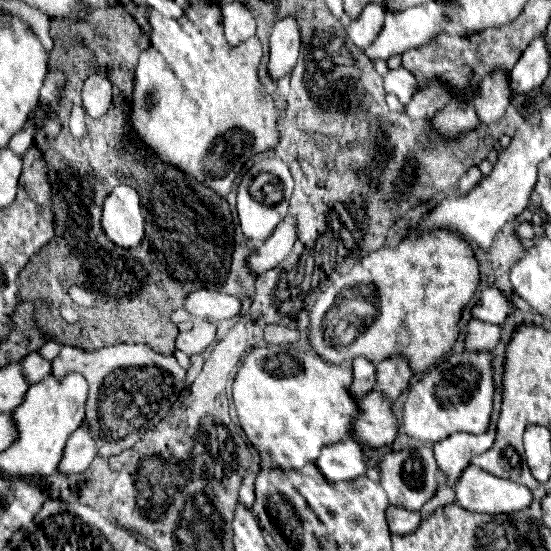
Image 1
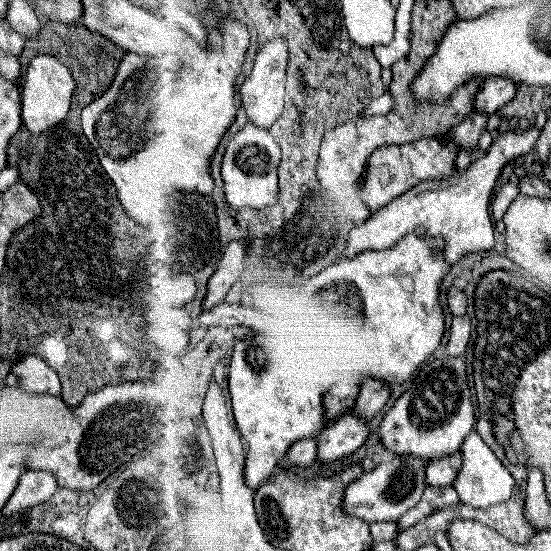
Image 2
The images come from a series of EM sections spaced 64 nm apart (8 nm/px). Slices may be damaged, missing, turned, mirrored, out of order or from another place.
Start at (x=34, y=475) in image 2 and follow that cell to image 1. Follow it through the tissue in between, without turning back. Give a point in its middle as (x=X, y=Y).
(x=82, y=449)

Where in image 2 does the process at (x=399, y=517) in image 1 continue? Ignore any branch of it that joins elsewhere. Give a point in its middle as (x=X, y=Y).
(x=379, y=532)

